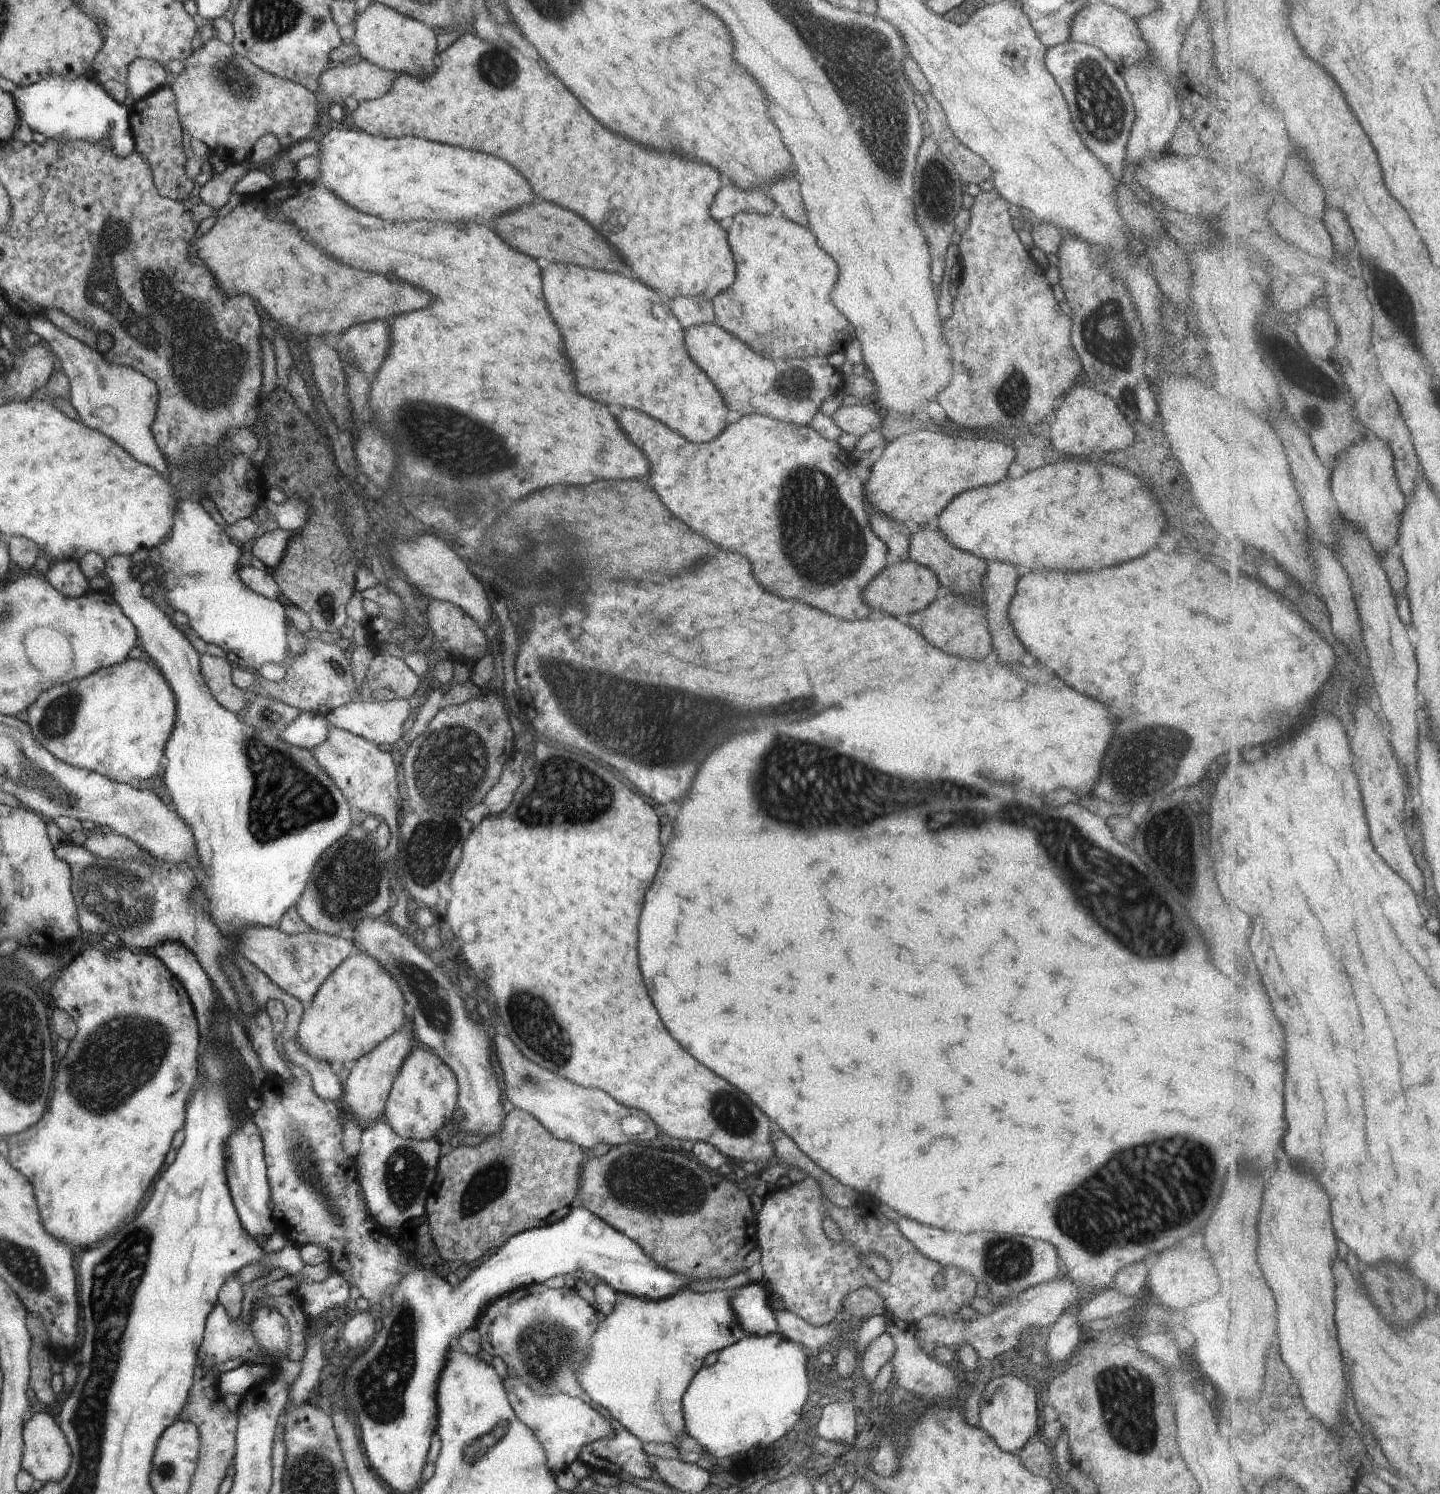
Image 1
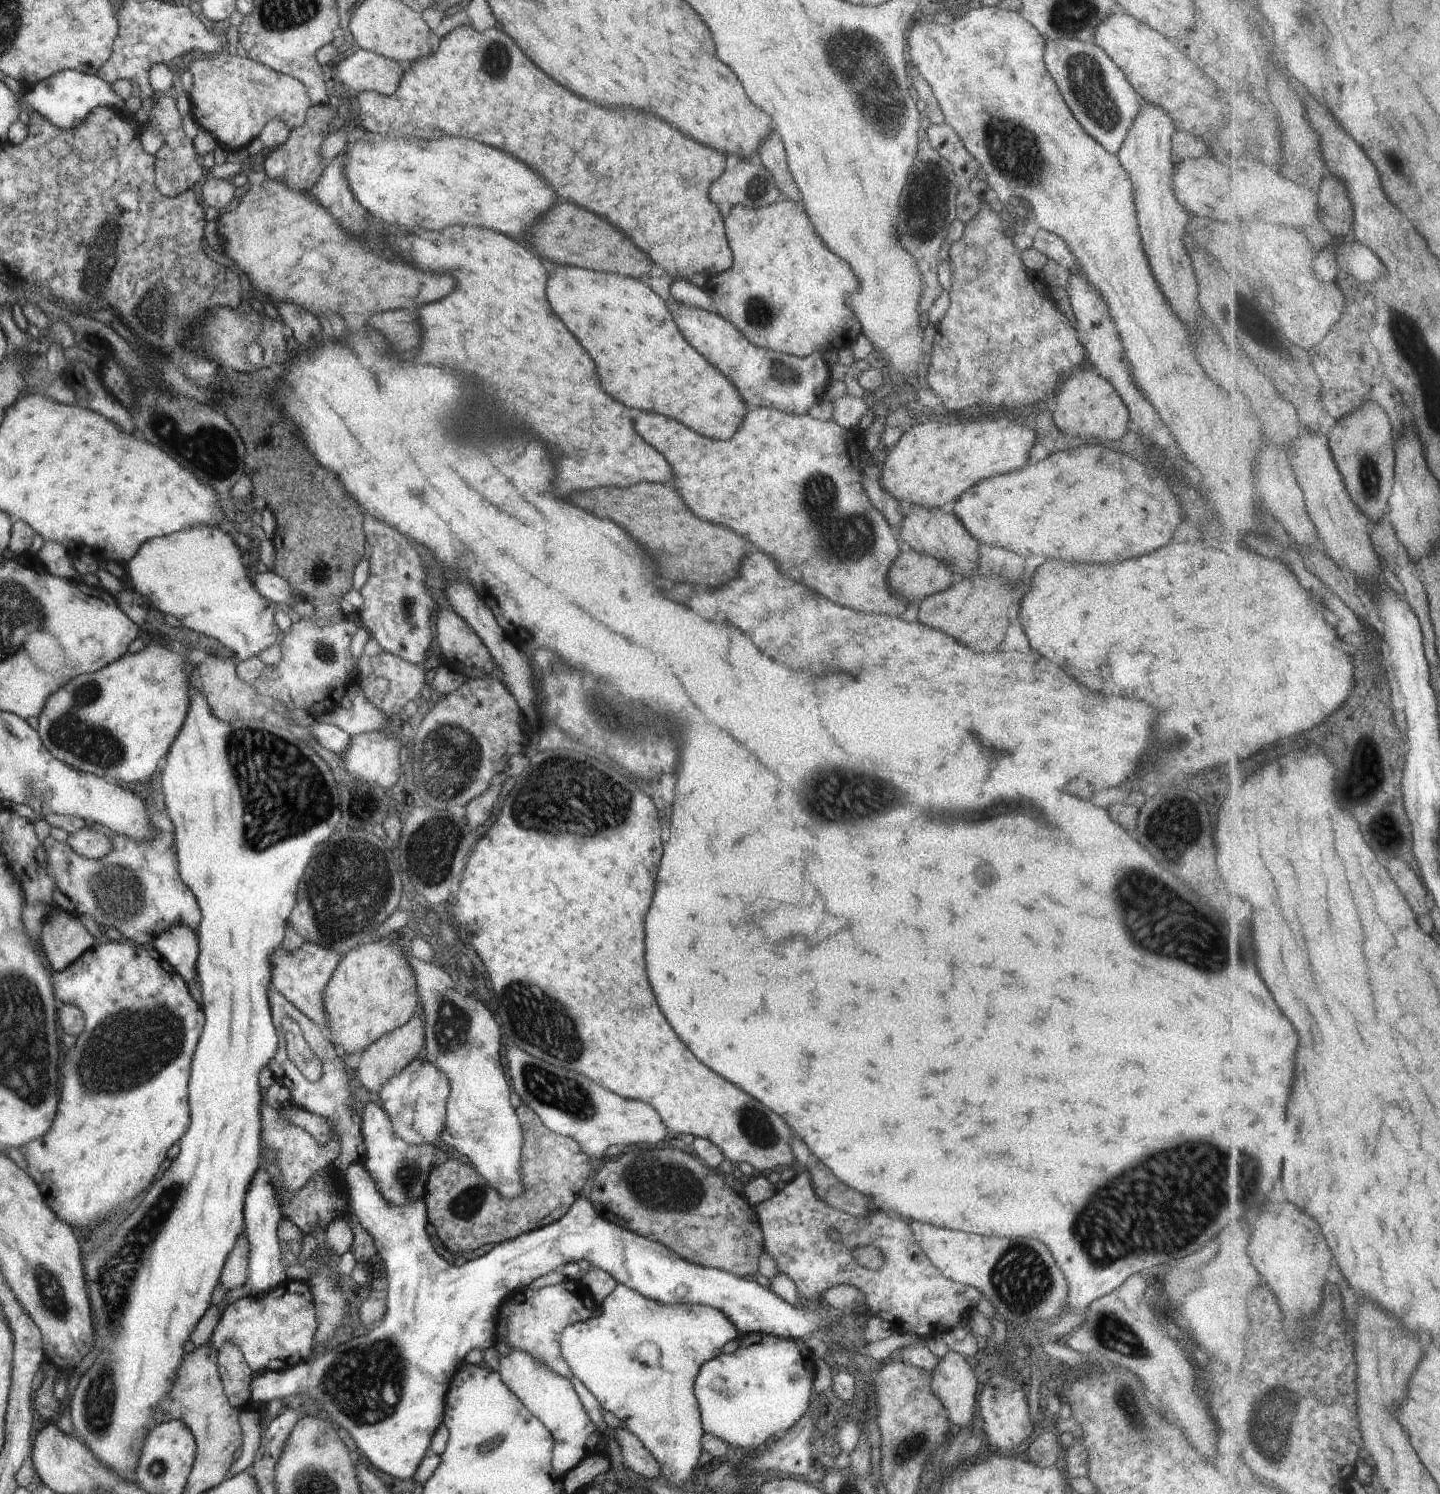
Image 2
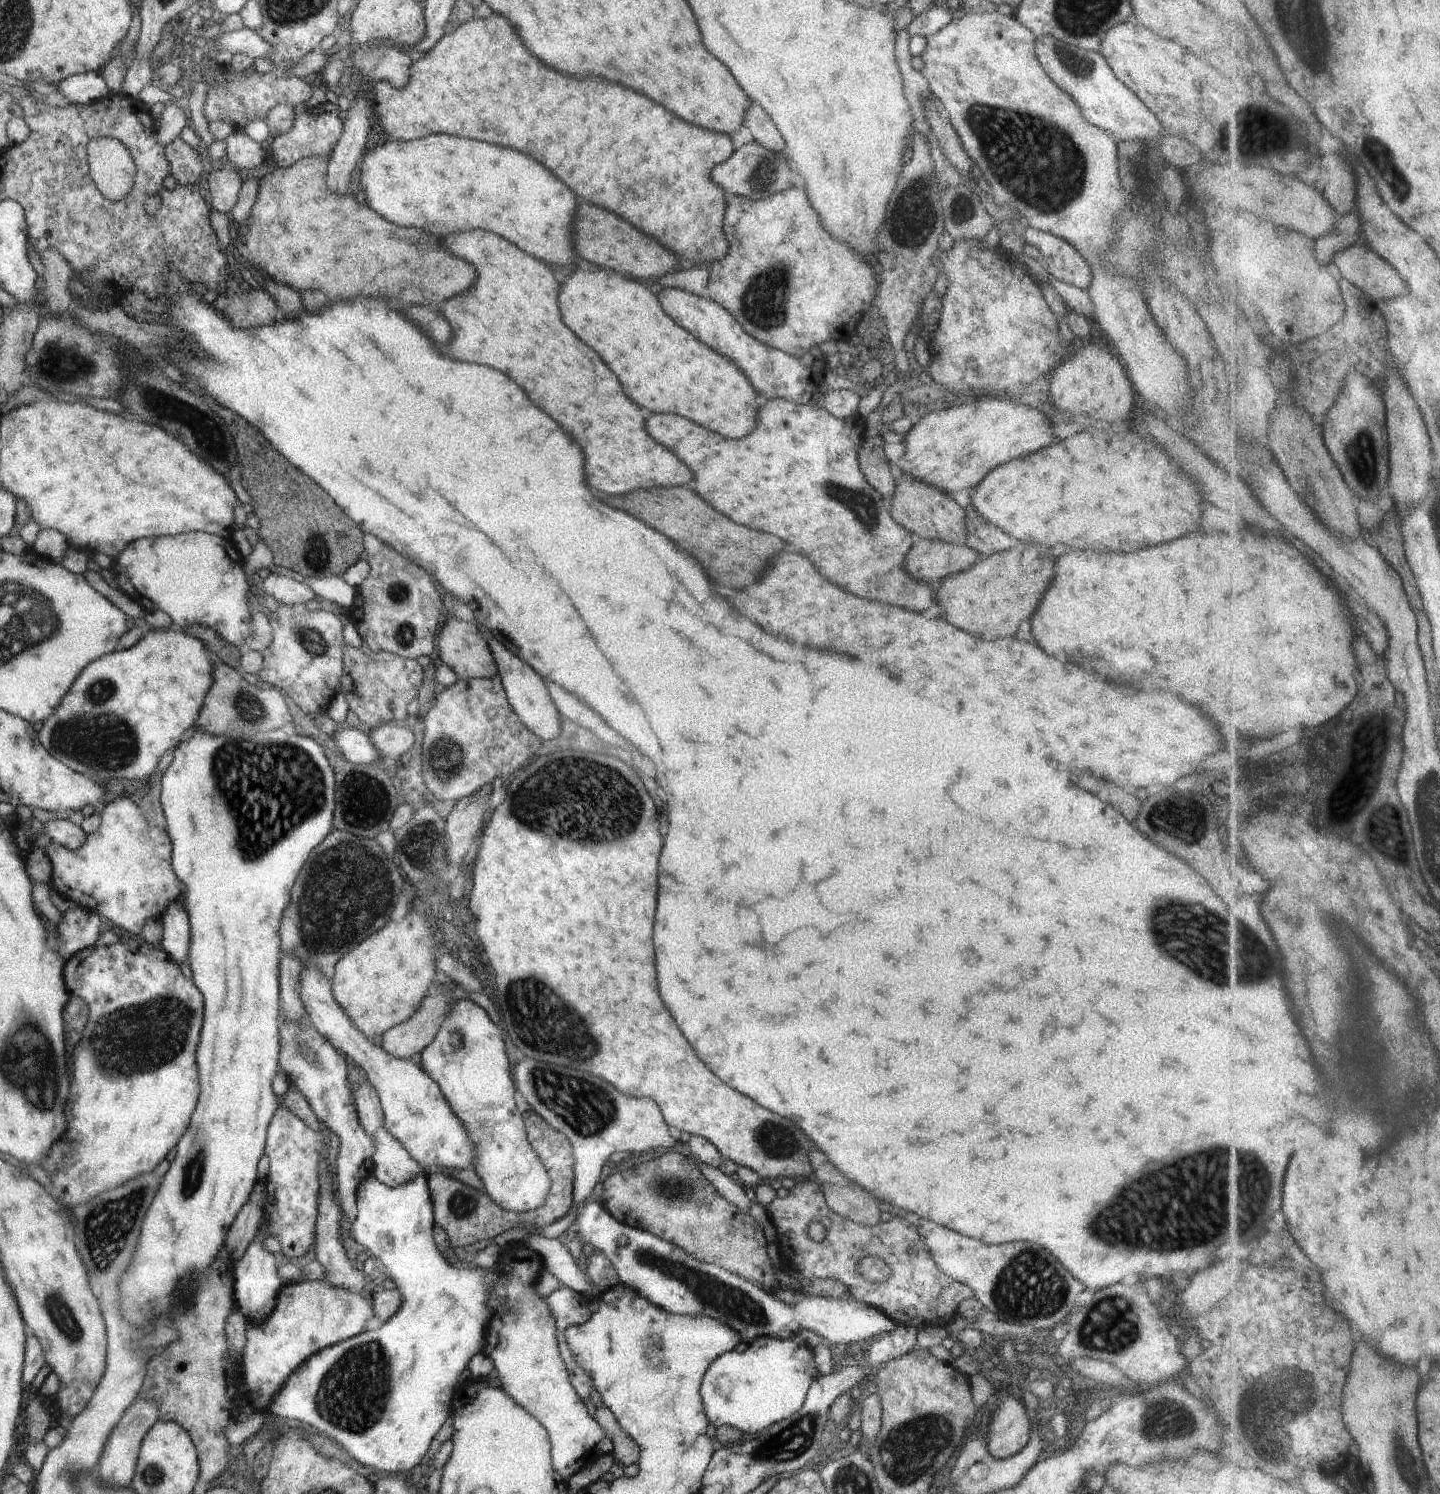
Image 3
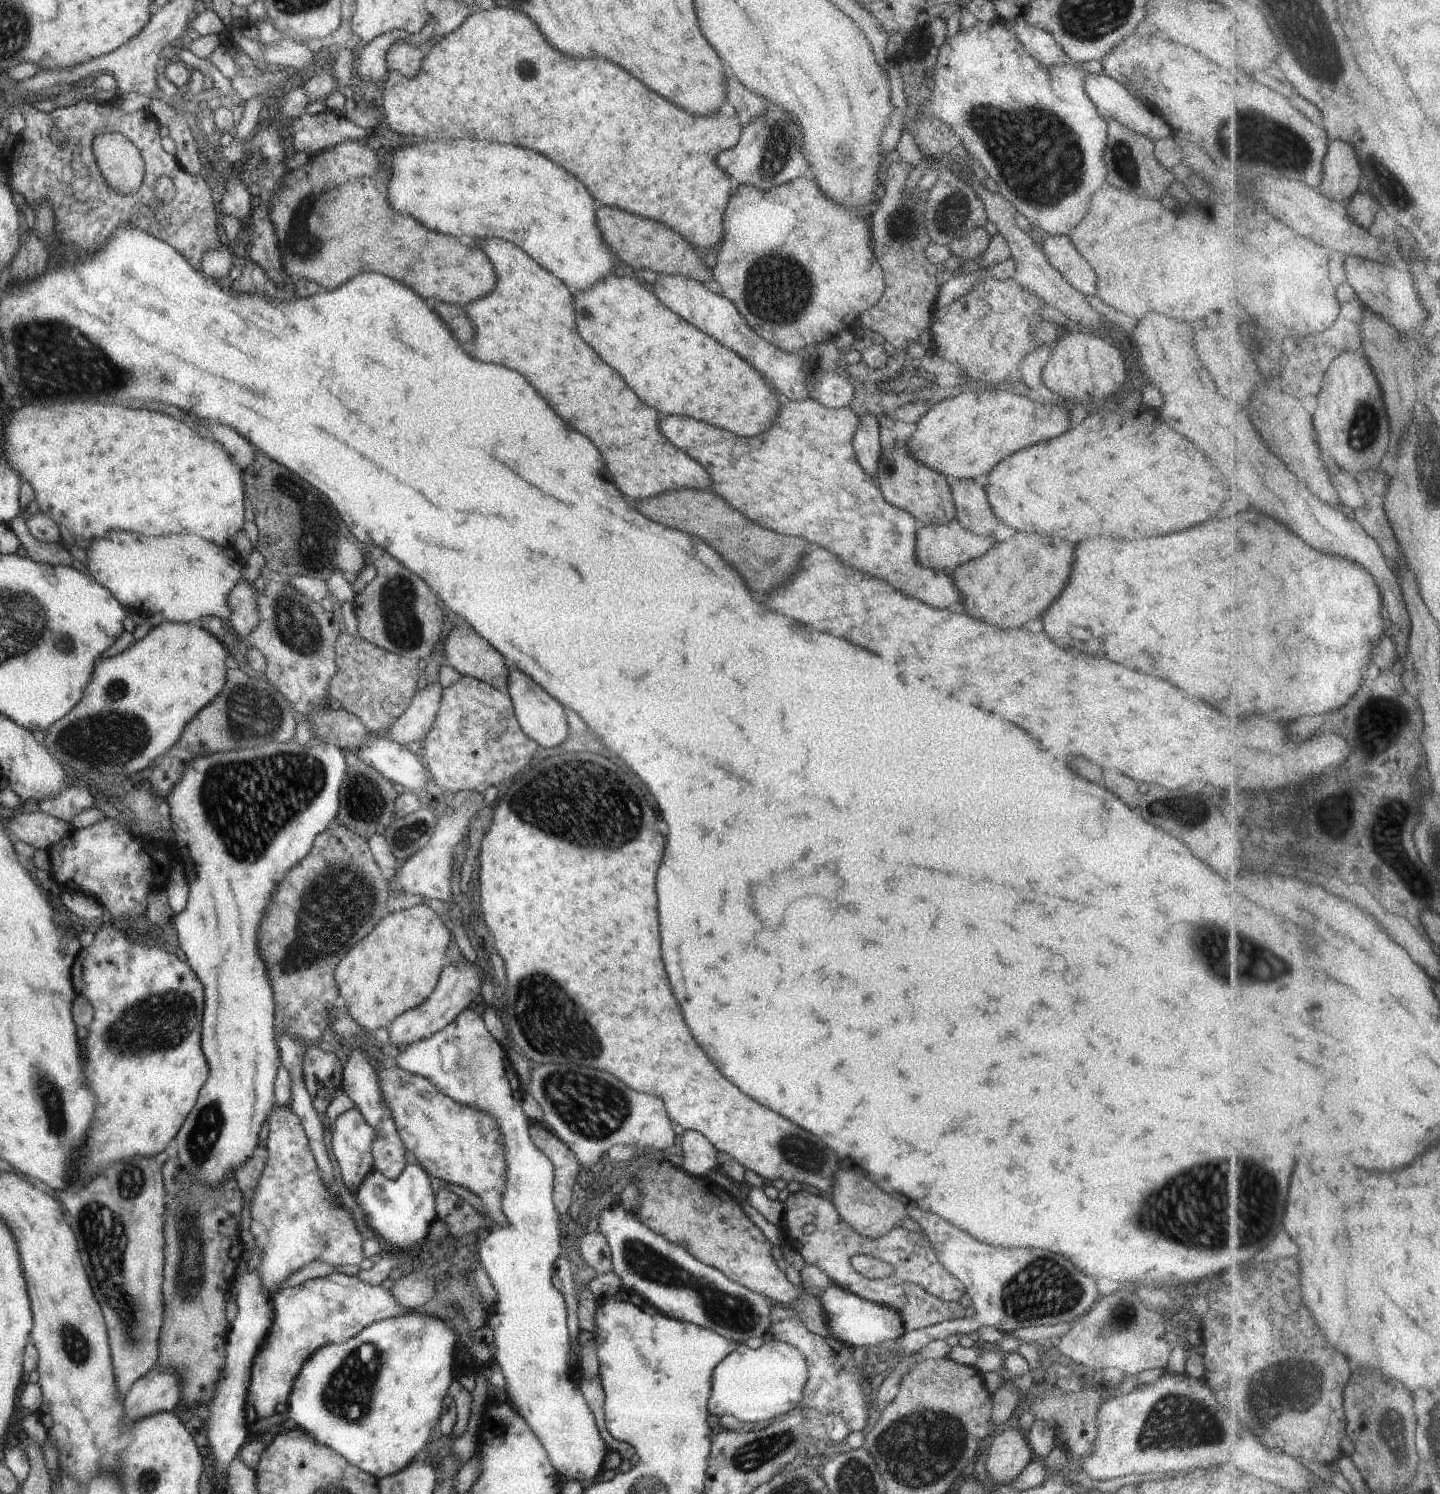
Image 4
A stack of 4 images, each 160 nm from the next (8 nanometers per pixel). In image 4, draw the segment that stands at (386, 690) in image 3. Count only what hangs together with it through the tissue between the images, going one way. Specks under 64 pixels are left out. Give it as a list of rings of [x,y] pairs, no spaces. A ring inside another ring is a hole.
[[[346,630],[338,635],[335,642],[335,663],[336,674],[329,684],[330,701],[357,716],[372,735],[385,733],[406,712],[417,693],[418,675],[421,672],[417,662],[370,644],[360,636],[353,637]]]

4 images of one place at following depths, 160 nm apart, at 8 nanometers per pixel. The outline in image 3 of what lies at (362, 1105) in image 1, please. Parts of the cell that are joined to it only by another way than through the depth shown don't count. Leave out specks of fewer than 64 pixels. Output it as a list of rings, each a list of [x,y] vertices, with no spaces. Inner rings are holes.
[[[438,986],[434,997],[424,997],[416,1014],[406,1022],[387,1030],[382,1035],[381,1047],[397,1059],[410,1059],[422,1052],[440,1030],[451,1002],[456,1000]]]

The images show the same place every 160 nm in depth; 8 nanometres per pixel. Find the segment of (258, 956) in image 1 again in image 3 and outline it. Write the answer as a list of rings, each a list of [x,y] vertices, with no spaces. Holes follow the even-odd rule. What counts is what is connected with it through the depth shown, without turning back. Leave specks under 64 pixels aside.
[[[304,965],[299,972],[299,997],[301,1004],[304,1005],[304,1010],[306,1012],[307,1021],[322,1035],[330,1044],[338,1051],[344,1052],[347,1058],[351,1059],[352,1063],[359,1064],[366,1072],[368,1076],[368,1082],[376,1089],[378,1092],[379,1101],[381,1102],[381,1107],[384,1113],[385,1118],[385,1127],[386,1130],[398,1141],[401,1142],[401,1145],[408,1151],[408,1154],[421,1166],[424,1168],[429,1168],[434,1166],[442,1166],[442,1168],[456,1168],[456,1170],[468,1168],[473,1168],[473,1162],[477,1159],[475,1154],[476,1150],[473,1147],[473,1142],[468,1138],[466,1134],[465,1127],[462,1126],[461,1120],[453,1113],[453,1110],[450,1108],[450,1105],[446,1102],[445,1096],[442,1094],[438,1083],[435,1082],[433,1078],[430,1078],[429,1074],[426,1074],[426,1071],[416,1063],[410,1061],[410,1059],[397,1059],[395,1056],[389,1055],[381,1046],[375,1046],[372,1044],[370,1039],[367,1039],[355,1026],[354,1023],[348,1018],[348,1015],[338,1006],[338,1003],[334,1000],[332,991],[331,991],[331,981],[329,978],[316,966],[316,965]]]

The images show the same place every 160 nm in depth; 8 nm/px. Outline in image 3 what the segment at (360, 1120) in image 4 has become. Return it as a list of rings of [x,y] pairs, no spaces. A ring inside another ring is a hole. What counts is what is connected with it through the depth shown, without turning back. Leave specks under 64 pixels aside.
[[[284,1014],[280,1016],[281,1018],[281,1024],[280,1024],[280,1030],[279,1030],[279,1045],[280,1045],[280,1052],[279,1052],[279,1070],[282,1071],[289,1080],[290,1084],[294,1084],[295,1087],[302,1093],[302,1096],[306,1098],[306,1100],[310,1103],[310,1106],[312,1107],[312,1110],[314,1111],[314,1114],[318,1117],[318,1120],[320,1122],[323,1122],[325,1126],[327,1127],[327,1132],[334,1132],[336,1136],[340,1139],[340,1151],[337,1155],[337,1165],[334,1169],[334,1186],[335,1186],[335,1198],[337,1200],[337,1203],[339,1204],[339,1207],[341,1208],[341,1211],[343,1212],[344,1219],[348,1218],[350,1222],[354,1222],[356,1220],[356,1217],[359,1213],[359,1209],[357,1208],[357,1188],[360,1182],[362,1182],[366,1177],[372,1177],[373,1176],[373,1162],[372,1162],[372,1153],[374,1152],[375,1146],[374,1141],[370,1136],[368,1136],[368,1133],[363,1129],[363,1126],[360,1124],[359,1116],[356,1110],[356,1107],[354,1106],[354,1097],[352,1096],[352,1089],[351,1089],[351,1083],[348,1081],[348,1072],[350,1071],[351,1064],[347,1062],[347,1058],[342,1057],[338,1051],[322,1036],[311,1024],[310,1022],[294,1022],[289,1021],[288,1019],[284,1018]],[[298,1045],[306,1045],[309,1049],[312,1049],[315,1052],[316,1059],[314,1064],[310,1064],[299,1051]]]

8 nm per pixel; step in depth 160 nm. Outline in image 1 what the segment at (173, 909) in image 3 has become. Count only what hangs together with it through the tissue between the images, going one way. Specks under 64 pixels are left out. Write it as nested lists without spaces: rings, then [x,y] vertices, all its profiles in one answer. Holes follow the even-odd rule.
[[[168,941],[158,945],[152,953],[182,983],[192,1003],[199,1032],[206,1036],[212,1026],[214,990],[206,971],[198,959],[182,943]]]

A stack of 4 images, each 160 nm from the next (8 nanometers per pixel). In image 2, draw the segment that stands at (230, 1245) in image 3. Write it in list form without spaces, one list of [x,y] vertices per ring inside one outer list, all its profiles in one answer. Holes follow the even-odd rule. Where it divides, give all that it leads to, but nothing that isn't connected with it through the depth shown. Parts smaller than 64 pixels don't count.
[[[243,1234],[238,1237],[235,1247],[226,1257],[219,1282],[228,1291],[247,1284],[249,1263],[249,1240]]]

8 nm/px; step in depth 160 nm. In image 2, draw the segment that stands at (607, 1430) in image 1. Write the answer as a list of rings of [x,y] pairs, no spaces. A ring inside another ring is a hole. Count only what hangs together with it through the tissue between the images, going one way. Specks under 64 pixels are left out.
[[[513,1349],[511,1351],[508,1357],[499,1358],[500,1367],[497,1371],[510,1392],[516,1394],[516,1398],[544,1424],[546,1430],[552,1435],[554,1441],[552,1468],[554,1468],[554,1472],[562,1477],[582,1459],[605,1451],[601,1448],[601,1435],[582,1406],[572,1383],[536,1361],[526,1351]]]

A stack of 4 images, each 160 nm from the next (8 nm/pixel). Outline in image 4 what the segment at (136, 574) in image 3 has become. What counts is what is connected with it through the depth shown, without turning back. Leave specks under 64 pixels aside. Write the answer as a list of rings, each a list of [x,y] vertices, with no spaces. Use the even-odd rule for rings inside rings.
[[[109,532],[104,538],[96,539],[90,541],[92,544],[87,552],[89,558],[88,570],[90,576],[94,580],[98,581],[104,588],[110,590],[114,594],[114,598],[118,599],[118,602],[129,609],[129,611],[136,617],[141,619],[145,615],[153,615],[154,613],[163,614],[163,618],[166,621],[173,623],[198,623],[200,618],[206,618],[206,616],[216,616],[220,620],[230,620],[232,616],[232,611],[230,605],[228,604],[228,595],[231,590],[236,586],[236,583],[242,578],[240,571],[244,566],[242,566],[242,561],[233,552],[233,547],[221,547],[209,540],[202,540],[202,538],[196,538],[196,536],[190,534],[180,534],[180,536],[162,536],[162,538],[148,538],[148,536],[142,536],[142,534],[128,534],[128,532]]]

